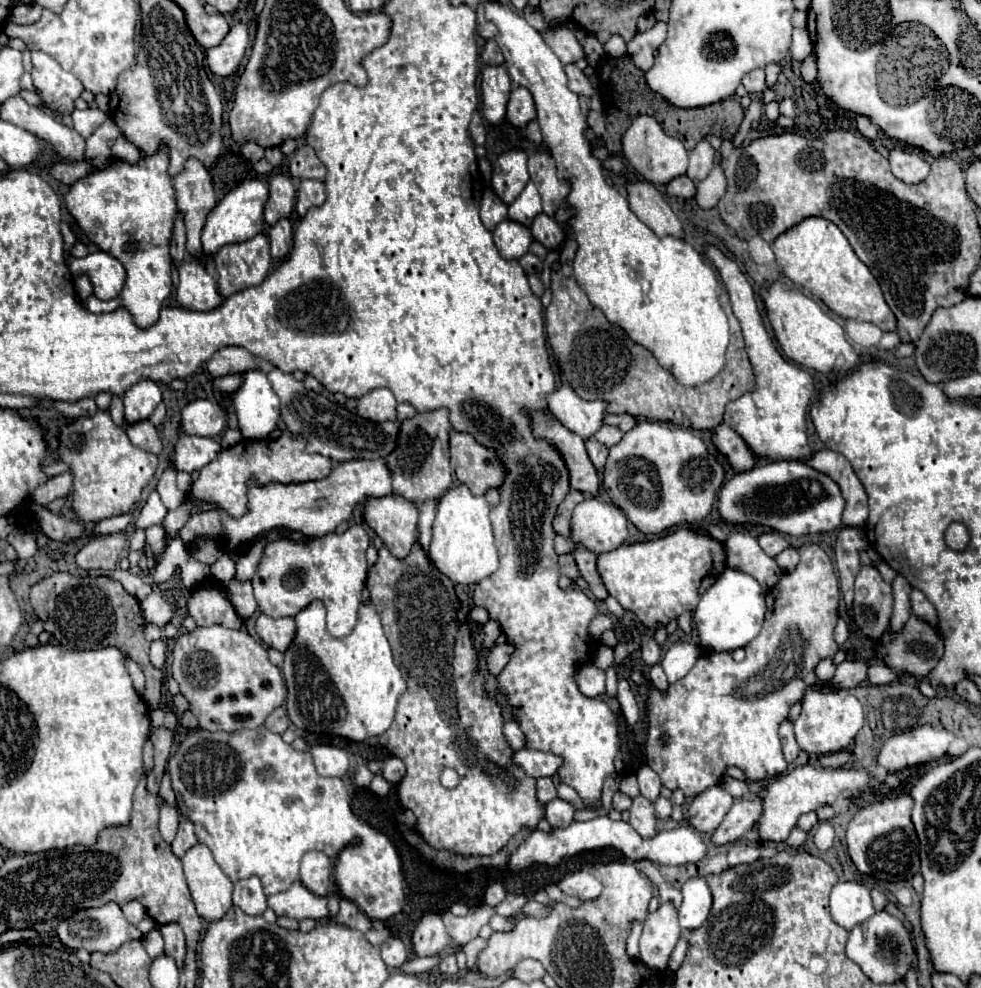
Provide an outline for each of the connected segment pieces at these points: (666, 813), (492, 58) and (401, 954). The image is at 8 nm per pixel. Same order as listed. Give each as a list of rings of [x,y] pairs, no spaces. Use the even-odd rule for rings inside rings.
[[[660,795],[660,797],[656,799],[654,807],[656,807],[656,817],[658,817],[658,819],[662,819],[662,821],[670,819],[670,809],[672,809],[672,805],[670,805],[668,799],[664,799],[664,797]]]
[[[486,41],[480,57],[482,57],[482,63],[486,63],[486,65],[502,65],[504,63],[502,51],[494,41]]]
[[[390,937],[384,945],[382,945],[382,959],[390,969],[398,969],[404,965],[404,961],[408,959],[408,951],[404,947],[404,943],[396,937]]]

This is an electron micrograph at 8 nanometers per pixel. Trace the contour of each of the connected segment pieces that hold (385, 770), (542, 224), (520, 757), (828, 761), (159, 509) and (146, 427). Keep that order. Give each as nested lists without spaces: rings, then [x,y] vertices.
[[[390,757],[386,761],[386,765],[382,767],[382,777],[388,781],[388,783],[398,783],[402,777],[404,777],[404,763],[398,759],[398,757]]]
[[[540,213],[534,219],[530,231],[532,231],[532,237],[538,243],[542,243],[548,251],[560,251],[562,245],[566,243],[566,231],[546,213]]]
[[[520,749],[514,753],[514,761],[532,777],[554,777],[562,767],[562,757],[554,753],[542,753],[536,749]]]
[[[842,749],[842,751],[838,751],[838,753],[828,753],[828,755],[820,757],[820,763],[822,763],[824,767],[842,767],[842,765],[848,763],[850,757],[852,757],[852,751]]]
[[[150,493],[148,501],[144,503],[144,507],[136,519],[136,527],[146,529],[150,525],[160,525],[164,521],[164,515],[166,515],[166,511],[164,511],[164,505],[162,505],[158,493]]]
[[[140,421],[136,425],[128,425],[128,437],[130,441],[140,447],[140,449],[146,449],[148,453],[154,453],[154,455],[160,455],[162,453],[162,439],[156,431],[156,427],[150,423],[150,421]]]

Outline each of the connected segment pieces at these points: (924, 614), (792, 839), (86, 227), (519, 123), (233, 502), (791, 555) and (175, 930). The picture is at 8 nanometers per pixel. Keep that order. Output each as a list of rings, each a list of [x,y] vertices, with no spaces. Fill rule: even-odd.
[[[912,589],[912,593],[910,593],[910,603],[912,603],[912,613],[914,613],[914,615],[918,615],[920,619],[926,619],[926,621],[936,621],[936,609],[934,609],[934,605],[924,597],[922,591]]]
[[[794,827],[794,829],[792,829],[792,833],[790,833],[790,837],[786,839],[786,845],[794,847],[794,849],[800,849],[804,843],[806,843],[806,833],[804,833],[802,829]]]
[[[160,143],[154,155],[146,155],[138,163],[110,159],[106,167],[94,169],[86,177],[78,179],[66,193],[66,209],[76,219],[84,235],[98,245],[100,251],[116,257],[126,269],[126,285],[120,299],[102,301],[92,294],[84,301],[88,311],[108,313],[124,307],[134,315],[140,327],[150,327],[158,321],[162,301],[172,291],[168,249],[174,217],[178,215],[168,165],[168,149]]]
[[[514,85],[508,107],[506,107],[506,121],[518,129],[526,129],[526,125],[536,119],[536,107],[530,91],[526,87]]]
[[[284,429],[278,439],[242,439],[238,445],[222,449],[218,457],[200,471],[200,477],[192,485],[190,495],[200,501],[216,501],[232,517],[240,517],[246,513],[246,481],[250,477],[256,477],[258,483],[298,483],[322,479],[330,471],[330,457],[322,457],[320,453],[308,453],[306,439],[294,437],[288,429]]]
[[[794,547],[784,549],[784,551],[776,557],[776,563],[778,563],[778,567],[780,567],[782,571],[794,571],[796,565],[798,565],[798,561],[800,561],[800,553],[798,553],[798,549],[794,549]]]
[[[168,923],[162,925],[160,929],[164,943],[166,943],[166,953],[170,953],[170,957],[174,957],[178,969],[184,969],[184,957],[186,957],[186,943],[184,943],[184,933],[180,929],[180,925],[176,923]]]

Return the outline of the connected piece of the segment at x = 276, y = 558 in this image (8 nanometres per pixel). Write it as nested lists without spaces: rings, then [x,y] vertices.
[[[350,525],[342,535],[326,533],[312,539],[278,539],[266,545],[256,575],[252,577],[258,609],[268,617],[296,617],[310,601],[320,599],[328,611],[328,633],[346,637],[356,621],[366,585],[366,549],[370,537],[360,525]]]

